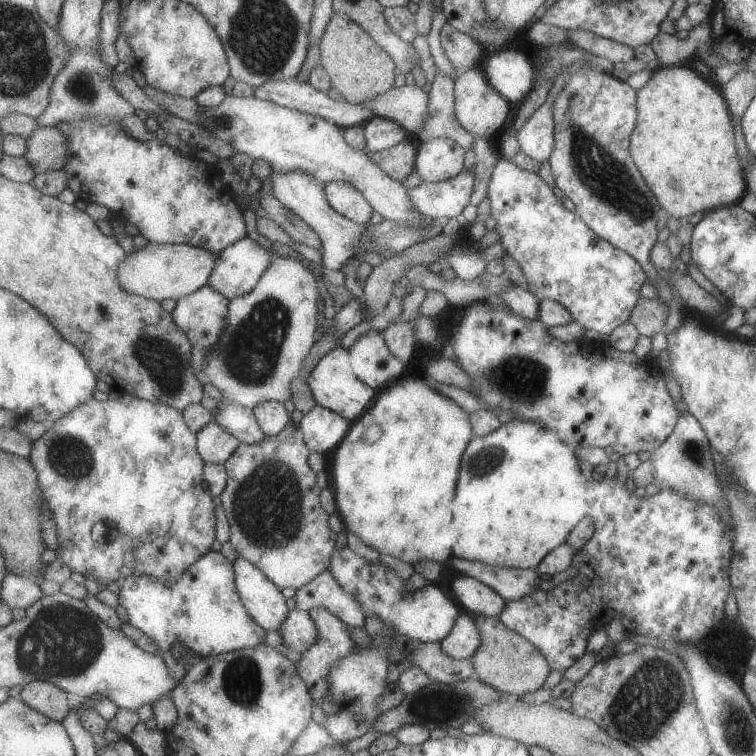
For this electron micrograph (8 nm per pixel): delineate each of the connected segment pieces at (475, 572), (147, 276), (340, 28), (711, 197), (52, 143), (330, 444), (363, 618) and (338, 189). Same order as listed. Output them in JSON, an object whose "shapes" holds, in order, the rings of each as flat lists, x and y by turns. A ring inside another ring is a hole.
{"shapes":[[[453,556,451,564,462,575,472,576,475,580,489,586,491,590,495,590,505,603,535,592,540,578,537,570,495,568,481,562,465,560,461,556]],[[149,242,145,247,135,249,133,253,125,258,124,262,121,262,117,276,121,286,131,294,153,299,157,302,163,302,167,298,178,301,185,295,193,294,208,284,215,266,217,266,217,255,200,246,185,243,155,244,155,242]],[[335,13,319,49,321,50,320,63,329,73,333,88,349,102,361,105,395,87,395,76,398,74,395,60,372,34,365,30,365,27,355,22,348,14]],[[691,62,670,67,659,65,645,86,636,90,636,122,630,134,630,157,654,194,662,213,683,219,695,212,706,213,713,208,741,201,746,194,746,184,737,160,731,121,721,89,695,71]],[[40,127,28,138,25,158,31,162,36,174,63,171,70,158,70,138,57,127]],[[317,404,303,416,299,427,311,451,331,456,348,437,353,424,349,418]],[[325,570,309,584,298,589,295,602,296,608,302,611,325,608,351,627,365,627,368,618,359,601,347,590,343,590,331,570]],[[333,180,325,186,329,202,339,214,357,224,369,225,375,210,365,195,351,183]]]}

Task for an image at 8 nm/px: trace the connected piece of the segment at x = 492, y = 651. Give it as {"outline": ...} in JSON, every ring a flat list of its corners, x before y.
{"outline":[[477,614,473,615,473,622,481,637,481,644,471,658,475,678,503,694,517,697,541,690,550,667,537,648,523,636,505,628,497,616]]}

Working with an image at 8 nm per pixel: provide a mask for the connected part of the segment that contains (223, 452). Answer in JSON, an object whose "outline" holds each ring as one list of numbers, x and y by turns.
{"outline":[[215,420,200,430,197,436,198,448,207,463,226,464,242,443]]}

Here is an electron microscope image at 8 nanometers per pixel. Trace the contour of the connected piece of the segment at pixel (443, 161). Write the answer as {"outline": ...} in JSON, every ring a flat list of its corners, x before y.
{"outline":[[449,137,424,141,416,160,416,172,423,181,443,182,465,169,465,148]]}

